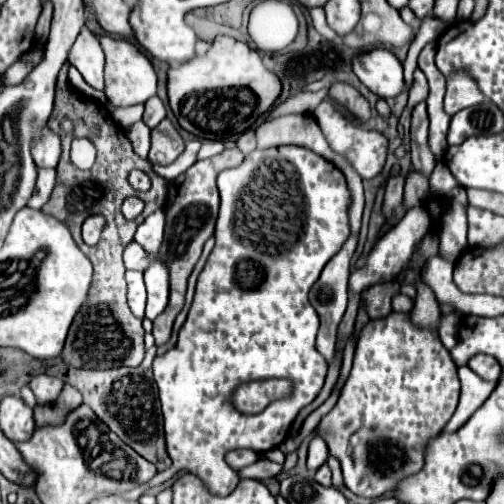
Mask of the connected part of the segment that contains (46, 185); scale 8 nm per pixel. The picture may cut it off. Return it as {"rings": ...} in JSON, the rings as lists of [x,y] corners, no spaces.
{"rings":[[[38,169],[38,181],[36,181],[36,191],[28,203],[32,209],[42,209],[42,205],[50,199],[50,193],[56,183],[56,171],[54,169]]]}

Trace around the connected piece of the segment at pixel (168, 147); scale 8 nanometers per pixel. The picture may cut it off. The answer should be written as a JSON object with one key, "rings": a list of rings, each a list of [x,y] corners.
{"rings":[[[164,119],[158,127],[152,129],[152,147],[150,147],[150,163],[154,165],[170,165],[184,151],[184,139],[176,131],[170,119]]]}

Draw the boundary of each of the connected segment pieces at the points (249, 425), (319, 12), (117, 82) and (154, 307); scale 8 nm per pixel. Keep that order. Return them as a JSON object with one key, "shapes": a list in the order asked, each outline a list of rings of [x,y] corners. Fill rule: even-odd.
{"shapes":[[[[286,145],[286,147],[274,147],[274,149],[266,149],[266,151],[252,151],[244,163],[240,167],[234,169],[224,169],[218,175],[218,191],[220,191],[220,215],[218,215],[218,223],[216,223],[216,245],[208,257],[208,263],[204,267],[204,271],[198,277],[198,285],[196,285],[196,295],[194,295],[194,303],[190,307],[190,313],[178,333],[178,343],[172,351],[168,351],[164,357],[160,357],[158,361],[154,359],[154,379],[158,385],[158,395],[160,395],[160,405],[162,405],[162,415],[164,415],[164,431],[166,431],[166,447],[168,447],[168,455],[172,459],[172,467],[176,467],[178,471],[188,471],[198,475],[202,481],[206,481],[204,485],[214,493],[214,495],[230,495],[234,491],[234,487],[240,483],[240,477],[236,475],[236,471],[226,463],[226,453],[232,449],[252,449],[252,451],[270,451],[274,447],[278,447],[282,441],[286,441],[288,431],[292,427],[292,421],[296,419],[296,415],[300,413],[302,407],[310,405],[316,395],[320,393],[322,385],[324,385],[324,377],[326,377],[326,361],[324,357],[318,353],[316,349],[316,335],[320,329],[320,319],[318,313],[314,311],[314,307],[308,301],[308,291],[314,285],[314,281],[320,277],[320,271],[324,269],[324,265],[340,251],[342,243],[348,239],[350,229],[348,229],[348,203],[350,203],[350,193],[346,187],[346,179],[344,173],[330,161],[326,161],[324,157],[312,153],[310,149],[304,147],[294,147],[294,145]],[[266,377],[280,377],[280,379],[290,379],[292,391],[288,397],[284,399],[276,399],[272,401],[260,415],[242,415],[240,411],[236,411],[230,403],[230,395],[232,391],[246,381],[254,381],[254,379],[266,379]]],[[[316,7],[316,9],[310,9],[310,15],[312,15],[312,23],[316,27],[316,31],[328,39],[334,37],[334,31],[330,33],[330,27],[326,25],[326,19],[324,19],[324,9],[322,7]]],[[[100,35],[98,41],[106,53],[106,97],[110,103],[114,103],[116,107],[128,107],[144,103],[146,99],[156,95],[156,71],[136,45],[126,39],[114,39],[110,35]]],[[[154,261],[144,271],[144,283],[148,291],[148,303],[146,303],[146,317],[152,321],[156,319],[168,305],[168,269],[162,261]]]]}

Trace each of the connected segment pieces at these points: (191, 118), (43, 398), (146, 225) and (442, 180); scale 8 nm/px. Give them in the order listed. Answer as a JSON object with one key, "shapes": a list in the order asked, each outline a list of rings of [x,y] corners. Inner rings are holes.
{"shapes":[[[[226,35],[216,37],[206,55],[198,55],[188,63],[182,63],[168,71],[170,107],[180,127],[200,139],[228,139],[230,135],[240,135],[248,131],[266,111],[272,109],[274,101],[280,97],[280,91],[282,91],[280,79],[264,67],[258,51]]],[[[42,373],[42,375],[32,377],[32,381],[30,381],[28,385],[30,385],[30,389],[34,391],[36,401],[38,401],[40,405],[44,405],[44,403],[52,403],[52,401],[58,397],[58,393],[62,391],[64,381],[58,379],[58,377],[52,377],[52,375]]],[[[158,209],[158,211],[154,211],[154,215],[148,215],[144,219],[144,223],[140,223],[134,241],[138,241],[148,253],[156,253],[162,243],[164,227],[166,227],[166,213],[162,209]]],[[[434,167],[432,175],[429,177],[429,187],[434,193],[446,195],[459,183],[456,181],[448,167]]]]}

